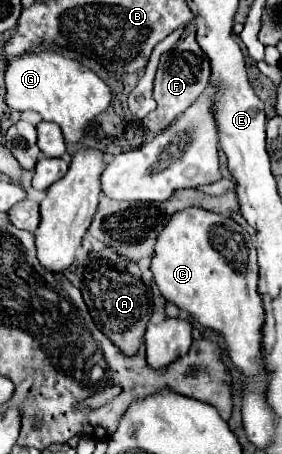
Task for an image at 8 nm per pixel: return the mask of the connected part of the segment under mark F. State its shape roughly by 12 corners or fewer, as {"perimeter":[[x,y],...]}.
{"perimeter":[[189,23],[163,53],[157,109],[143,127],[159,133],[207,89],[211,65]]}

